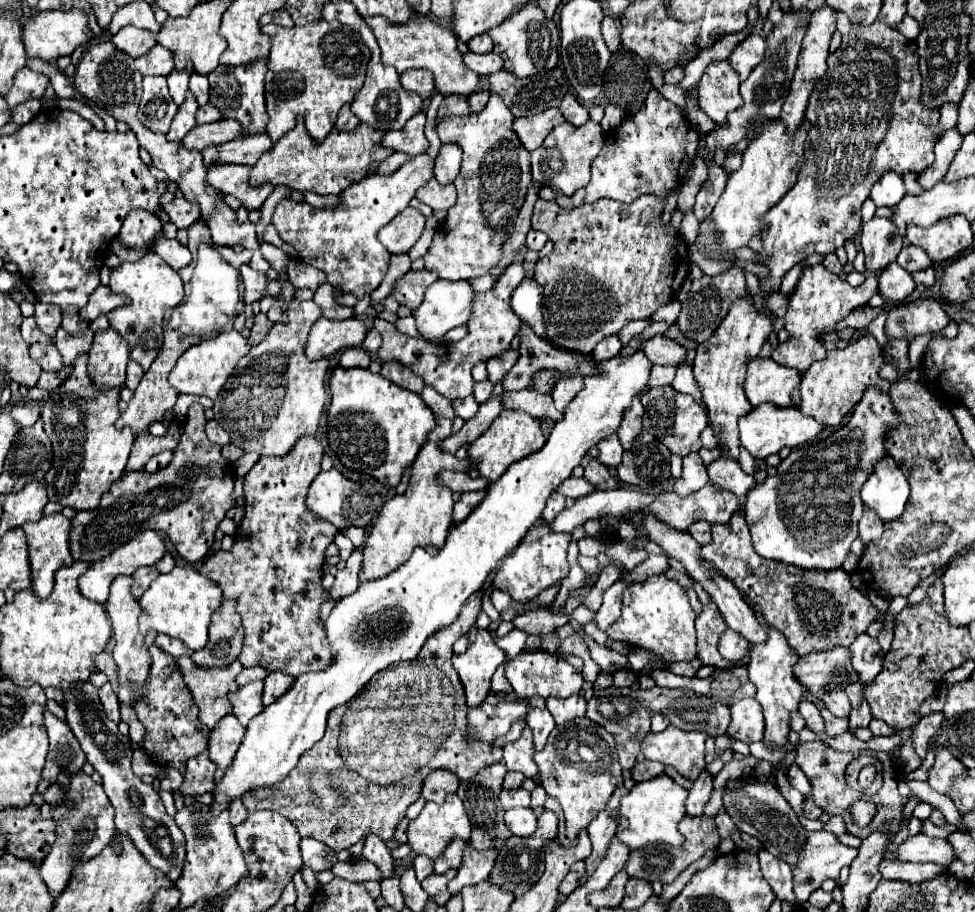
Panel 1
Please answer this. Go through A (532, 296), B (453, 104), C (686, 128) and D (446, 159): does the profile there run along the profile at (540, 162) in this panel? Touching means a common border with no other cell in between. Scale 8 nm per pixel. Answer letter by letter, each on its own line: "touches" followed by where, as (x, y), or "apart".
A: apart
B: apart
C: touches (589, 171)
D: apart

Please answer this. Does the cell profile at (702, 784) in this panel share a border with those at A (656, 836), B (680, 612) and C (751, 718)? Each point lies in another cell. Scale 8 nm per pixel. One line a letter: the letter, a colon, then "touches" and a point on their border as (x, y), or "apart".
A: touches (685, 802)
B: apart
C: apart

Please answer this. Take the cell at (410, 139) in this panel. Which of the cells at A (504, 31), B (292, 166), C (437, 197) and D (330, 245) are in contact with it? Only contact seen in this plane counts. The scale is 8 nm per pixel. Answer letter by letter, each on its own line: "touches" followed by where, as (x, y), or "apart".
A: apart
B: touches (384, 145)
C: apart
D: touches (418, 153)

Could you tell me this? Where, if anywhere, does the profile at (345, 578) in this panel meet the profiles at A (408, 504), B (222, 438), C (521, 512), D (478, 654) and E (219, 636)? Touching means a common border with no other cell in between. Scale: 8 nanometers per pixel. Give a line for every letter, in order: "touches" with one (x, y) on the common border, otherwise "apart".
A: touches (361, 564)
B: apart
C: touches (349, 594)
D: apart
E: apart

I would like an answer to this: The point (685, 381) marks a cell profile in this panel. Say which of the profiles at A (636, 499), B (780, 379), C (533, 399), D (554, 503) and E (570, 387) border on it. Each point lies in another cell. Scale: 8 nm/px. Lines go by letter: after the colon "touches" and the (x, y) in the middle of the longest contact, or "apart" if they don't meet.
A: apart
B: apart
C: apart
D: apart
E: apart

